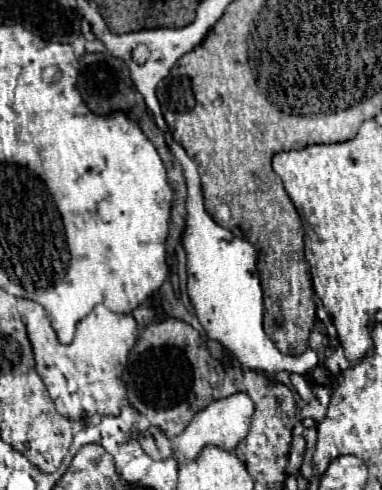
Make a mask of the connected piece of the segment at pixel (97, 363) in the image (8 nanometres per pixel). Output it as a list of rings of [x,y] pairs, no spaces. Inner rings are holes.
[[[17,298],[17,308],[33,344],[37,372],[43,378],[57,412],[69,420],[81,420],[93,414],[119,414],[121,402],[125,400],[125,386],[119,376],[139,334],[135,318],[131,314],[115,314],[99,304],[89,316],[79,320],[73,342],[61,344],[39,302]]]

